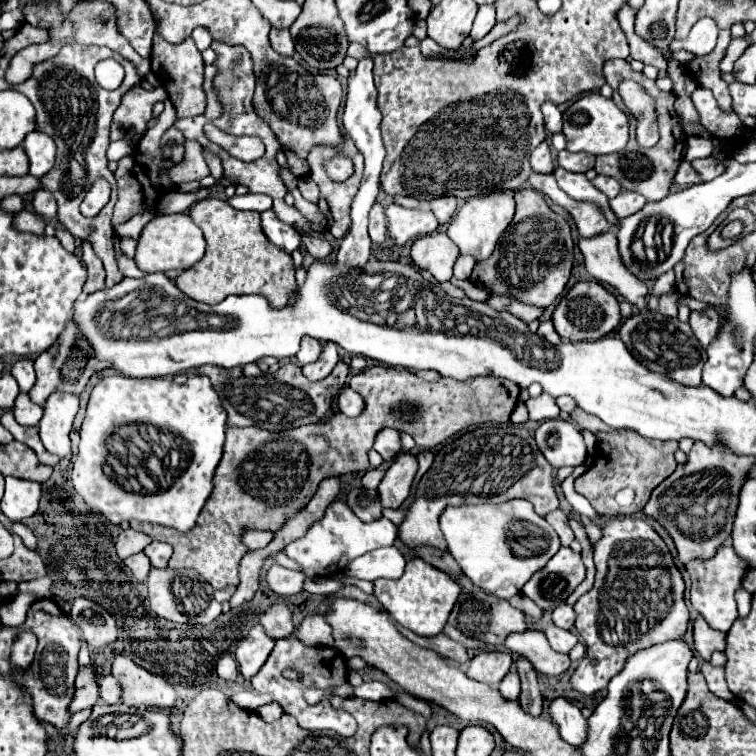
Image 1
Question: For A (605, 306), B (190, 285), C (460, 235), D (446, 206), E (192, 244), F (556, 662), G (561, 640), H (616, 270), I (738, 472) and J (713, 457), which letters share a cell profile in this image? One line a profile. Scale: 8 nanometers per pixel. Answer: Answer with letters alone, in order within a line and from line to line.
A
B
C
D
E
F
G
H
I J

